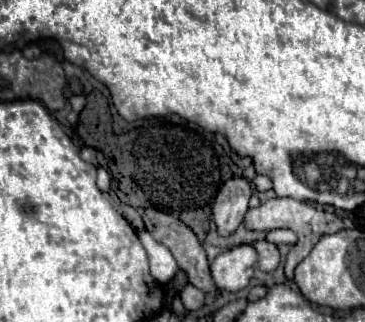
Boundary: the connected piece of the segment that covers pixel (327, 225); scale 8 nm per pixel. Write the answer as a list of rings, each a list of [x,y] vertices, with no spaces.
[[[269,199],[265,201],[263,205],[255,207],[255,209],[249,209],[247,215],[245,215],[245,225],[249,229],[255,229],[255,231],[269,231],[269,229],[291,229],[297,233],[297,243],[293,247],[293,251],[289,253],[289,259],[285,263],[285,275],[291,279],[293,277],[293,269],[297,267],[297,263],[301,263],[301,259],[305,259],[309,255],[309,251],[313,249],[313,245],[317,243],[317,239],[325,233],[335,233],[335,231],[341,231],[345,225],[343,221],[333,213],[333,211],[327,211],[327,209],[321,209],[317,205],[311,205],[311,203],[303,203],[303,201],[297,201],[297,199]]]

